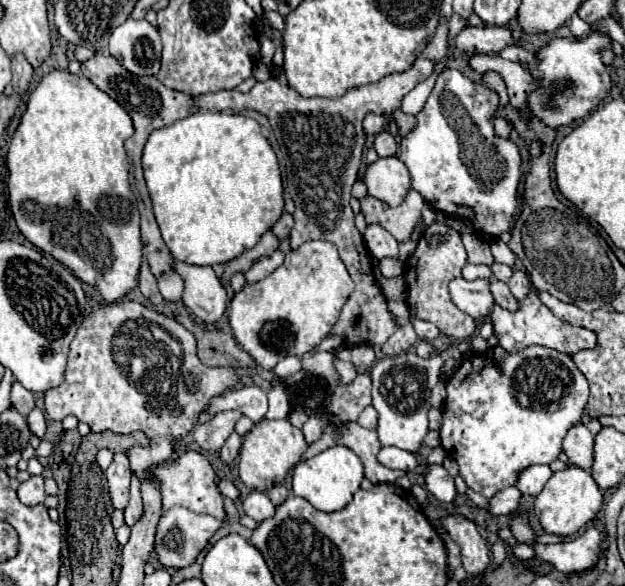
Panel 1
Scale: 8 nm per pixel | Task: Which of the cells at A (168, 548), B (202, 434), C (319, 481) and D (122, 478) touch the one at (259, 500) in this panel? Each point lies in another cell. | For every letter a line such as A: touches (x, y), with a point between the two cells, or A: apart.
A: apart
B: apart
C: apart
D: apart

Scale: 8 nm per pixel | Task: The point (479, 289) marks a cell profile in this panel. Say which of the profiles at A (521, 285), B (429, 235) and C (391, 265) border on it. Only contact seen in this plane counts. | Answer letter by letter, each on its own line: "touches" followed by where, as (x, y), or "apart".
A: apart
B: touches (457, 306)
C: apart

